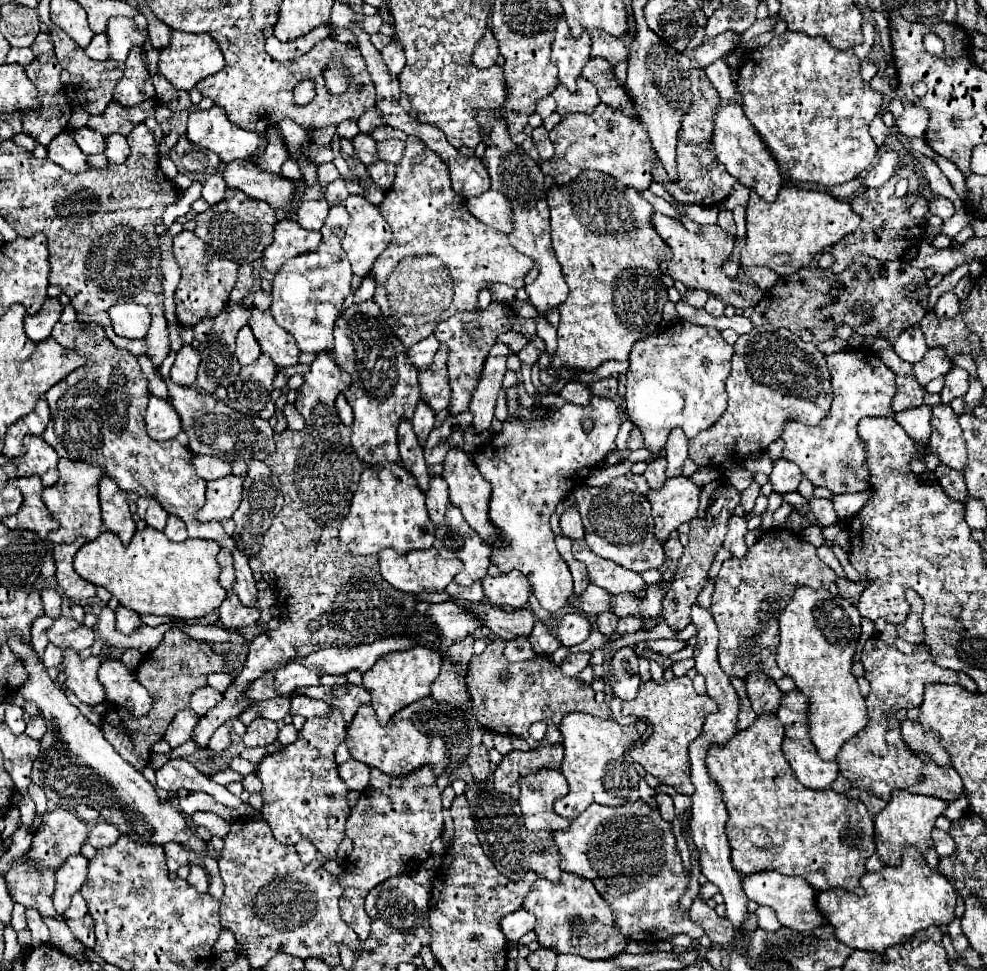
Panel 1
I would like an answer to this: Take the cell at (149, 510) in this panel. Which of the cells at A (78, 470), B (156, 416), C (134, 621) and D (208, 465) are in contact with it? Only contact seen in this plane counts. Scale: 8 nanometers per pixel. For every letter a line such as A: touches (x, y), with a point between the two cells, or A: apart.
A: apart
B: apart
C: apart
D: apart

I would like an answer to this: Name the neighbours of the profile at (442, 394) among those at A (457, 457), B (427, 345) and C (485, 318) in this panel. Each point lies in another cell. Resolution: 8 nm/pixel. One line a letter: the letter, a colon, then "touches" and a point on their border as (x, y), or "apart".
A: apart
B: touches (431, 359)
C: touches (447, 373)

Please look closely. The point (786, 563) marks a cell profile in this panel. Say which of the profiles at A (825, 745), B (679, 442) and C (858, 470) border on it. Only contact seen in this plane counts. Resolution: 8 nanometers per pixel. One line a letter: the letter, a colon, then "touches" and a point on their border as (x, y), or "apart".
A: touches (784, 608)
B: apart
C: apart

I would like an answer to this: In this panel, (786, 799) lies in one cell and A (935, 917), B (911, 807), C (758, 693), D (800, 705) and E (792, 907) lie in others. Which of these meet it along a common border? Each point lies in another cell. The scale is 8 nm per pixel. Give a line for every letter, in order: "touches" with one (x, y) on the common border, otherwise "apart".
A: touches (848, 890)
B: touches (873, 835)
C: touches (767, 711)
D: touches (789, 763)
E: touches (784, 874)

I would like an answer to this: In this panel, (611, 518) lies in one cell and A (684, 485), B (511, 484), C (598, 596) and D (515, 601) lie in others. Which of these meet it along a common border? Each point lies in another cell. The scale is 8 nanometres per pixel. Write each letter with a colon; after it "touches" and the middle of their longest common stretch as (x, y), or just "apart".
A: touches (653, 521)
B: touches (577, 487)
C: apart
D: apart

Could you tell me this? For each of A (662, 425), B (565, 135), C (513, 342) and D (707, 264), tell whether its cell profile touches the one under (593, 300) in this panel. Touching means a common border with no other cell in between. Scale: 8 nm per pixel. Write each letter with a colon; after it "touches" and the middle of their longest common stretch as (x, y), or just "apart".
A: touches (638, 340)
B: touches (605, 174)
C: apart
D: touches (663, 240)

